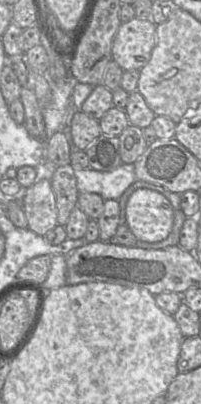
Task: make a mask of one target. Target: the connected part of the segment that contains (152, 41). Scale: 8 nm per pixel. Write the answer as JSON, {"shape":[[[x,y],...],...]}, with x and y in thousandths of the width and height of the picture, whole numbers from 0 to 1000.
{"shape":[[[667,42],[602,57],[557,109],[557,149],[612,176],[697,173],[746,146],[776,109],[776,59]]]}

